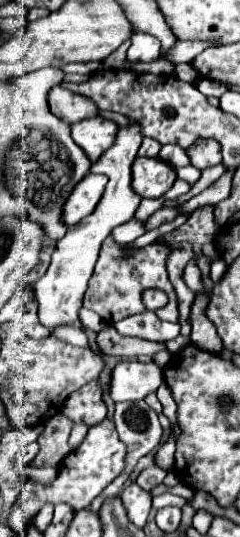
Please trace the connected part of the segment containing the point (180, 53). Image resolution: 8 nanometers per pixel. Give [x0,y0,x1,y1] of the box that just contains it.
[166,41,212,63]

